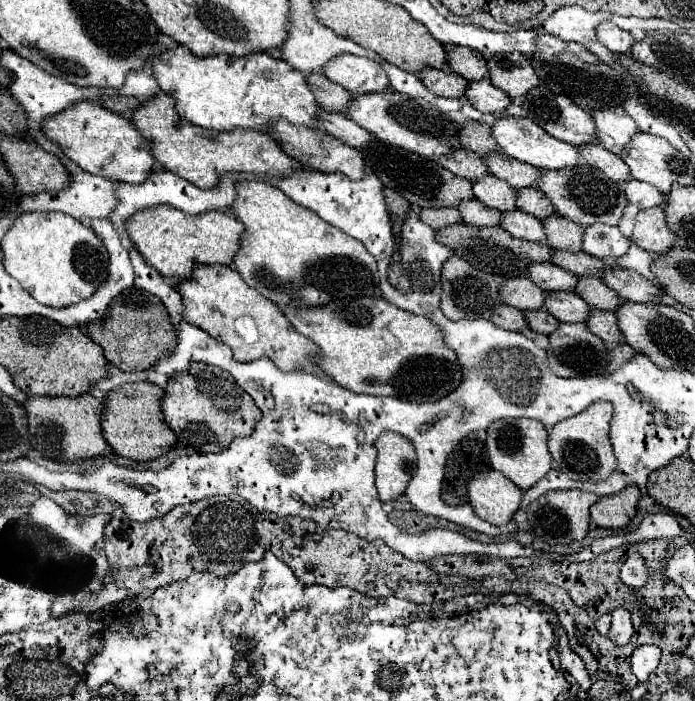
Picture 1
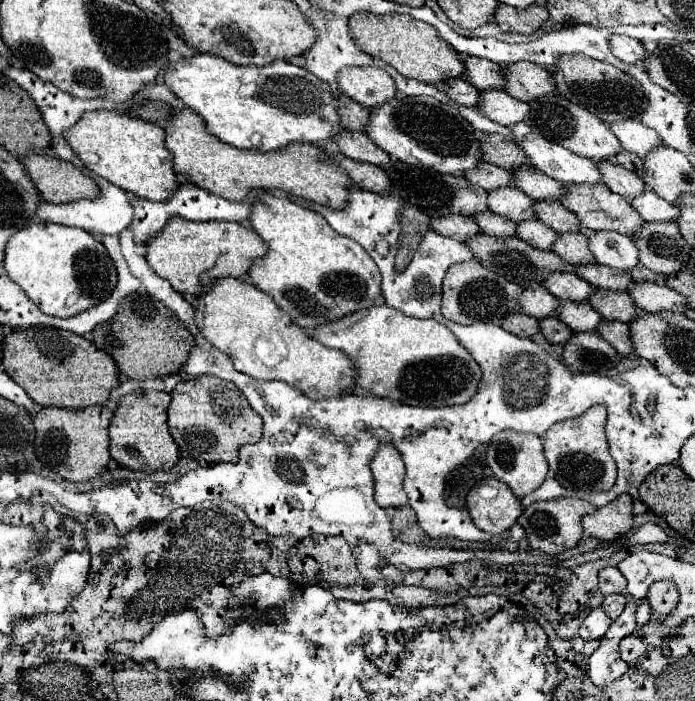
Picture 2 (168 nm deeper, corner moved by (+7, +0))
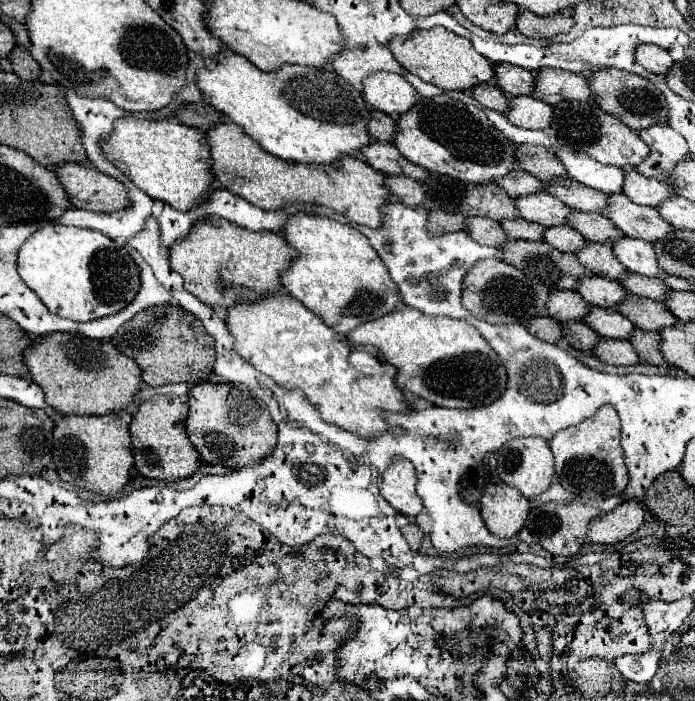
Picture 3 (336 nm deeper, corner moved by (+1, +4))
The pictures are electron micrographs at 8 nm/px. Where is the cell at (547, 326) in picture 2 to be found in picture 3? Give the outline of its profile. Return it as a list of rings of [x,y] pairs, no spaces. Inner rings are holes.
[[[583,321],[563,325],[563,333],[565,333],[565,339],[569,339],[571,347],[581,351],[591,351],[599,341],[599,335],[593,329],[589,329]]]

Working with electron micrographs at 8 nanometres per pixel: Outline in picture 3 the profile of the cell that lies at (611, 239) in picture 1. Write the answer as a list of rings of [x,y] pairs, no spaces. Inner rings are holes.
[[[621,237],[613,243],[613,253],[617,261],[631,273],[641,273],[647,277],[663,277],[665,273],[657,267],[653,245],[643,239]]]

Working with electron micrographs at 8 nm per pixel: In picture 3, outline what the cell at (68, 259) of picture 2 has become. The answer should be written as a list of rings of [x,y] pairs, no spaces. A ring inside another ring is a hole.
[[[47,223],[27,237],[17,255],[17,271],[23,277],[25,285],[37,293],[37,297],[47,305],[51,313],[73,321],[91,321],[121,311],[139,291],[139,269],[121,245],[99,231],[65,227],[59,223]]]

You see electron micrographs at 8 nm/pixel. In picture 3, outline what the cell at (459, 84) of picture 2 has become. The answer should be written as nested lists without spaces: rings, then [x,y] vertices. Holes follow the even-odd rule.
[[[481,83],[481,85],[475,85],[473,87],[473,97],[487,109],[493,109],[493,111],[499,111],[499,113],[505,113],[507,111],[507,97],[503,93],[499,93],[501,89],[495,87],[495,85],[487,85],[487,83]]]

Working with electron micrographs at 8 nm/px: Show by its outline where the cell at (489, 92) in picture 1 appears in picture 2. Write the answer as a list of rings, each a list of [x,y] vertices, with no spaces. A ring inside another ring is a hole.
[[[483,91],[479,111],[499,125],[513,127],[529,117],[529,105],[513,99],[507,91]]]

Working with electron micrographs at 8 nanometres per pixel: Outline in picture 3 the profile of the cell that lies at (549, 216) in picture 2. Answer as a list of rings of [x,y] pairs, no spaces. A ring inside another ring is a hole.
[[[571,211],[567,217],[567,223],[579,231],[587,241],[599,241],[599,243],[613,243],[615,239],[623,237],[619,229],[605,219],[601,213],[579,213]]]

